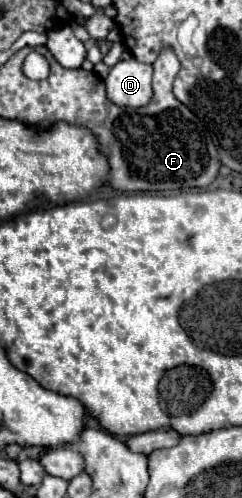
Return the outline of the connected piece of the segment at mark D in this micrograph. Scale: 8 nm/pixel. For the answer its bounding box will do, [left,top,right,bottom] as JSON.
[106,58,152,108]

